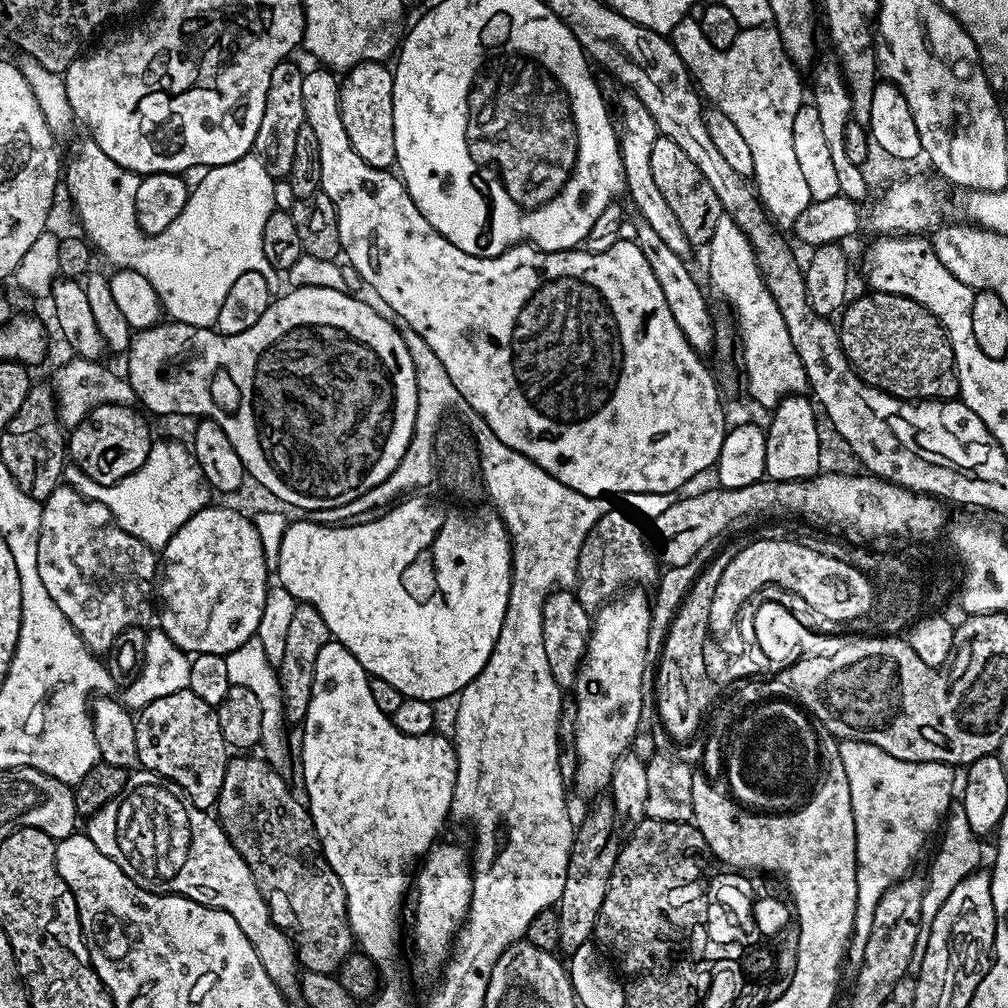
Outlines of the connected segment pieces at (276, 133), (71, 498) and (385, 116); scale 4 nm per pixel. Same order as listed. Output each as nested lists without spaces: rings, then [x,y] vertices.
[[[290,58],[279,63],[271,74],[266,110],[263,111],[255,145],[257,147],[266,146],[265,152],[262,152],[262,159],[267,172],[275,180],[287,179],[293,168],[296,140],[298,140],[299,130],[305,125],[306,120],[302,102],[302,84],[305,75],[305,71],[301,70]]]
[[[61,486],[42,501],[38,534],[38,578],[42,578],[46,594],[54,598],[58,610],[66,614],[89,650],[108,654],[115,647],[119,635],[127,628],[144,628],[151,620],[153,623],[158,556],[148,545],[122,530],[112,519],[112,512],[106,505],[89,498],[81,489],[80,492],[76,488]]]
[[[364,60],[361,64],[355,64],[354,67],[347,69],[345,76],[348,77],[340,84],[340,116],[338,116],[338,123],[346,126],[346,138],[350,138],[350,146],[356,151],[358,158],[362,158],[362,162],[366,162],[375,168],[389,170],[396,168],[396,151],[394,150],[394,78],[392,74],[393,69],[387,63],[378,60]]]

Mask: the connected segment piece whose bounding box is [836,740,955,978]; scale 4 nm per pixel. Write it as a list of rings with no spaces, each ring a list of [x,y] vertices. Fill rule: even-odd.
[[[841,740],[836,754],[842,758],[842,766],[846,766],[846,778],[850,778],[850,802],[854,810],[856,881],[858,882],[858,898],[852,938],[848,942],[846,972],[854,978],[862,966],[862,954],[866,954],[866,938],[870,938],[870,928],[874,926],[874,910],[878,910],[878,902],[890,886],[897,884],[913,871],[920,852],[934,826],[945,817],[951,808],[954,797],[955,769],[944,763],[912,763],[904,759],[894,758],[892,754],[874,746],[872,743],[857,740]]]

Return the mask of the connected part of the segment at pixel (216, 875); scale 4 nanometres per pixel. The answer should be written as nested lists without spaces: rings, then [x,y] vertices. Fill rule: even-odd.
[[[147,770],[137,773],[119,800],[111,800],[87,817],[86,835],[90,842],[106,858],[118,862],[138,886],[152,892],[185,896],[202,906],[230,914],[242,926],[242,934],[250,938],[262,966],[266,966],[266,974],[270,974],[281,992],[295,993],[298,953],[293,937],[287,936],[274,922],[266,898],[262,898],[254,874],[250,874],[250,866],[246,866],[242,854],[228,841],[219,819],[205,809],[189,807],[177,795],[173,780],[165,780],[157,772]]]

